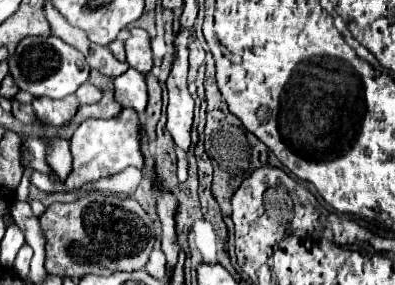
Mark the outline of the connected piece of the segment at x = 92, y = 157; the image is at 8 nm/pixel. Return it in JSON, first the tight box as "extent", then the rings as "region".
{"extent":[25,110,145,190],"region":[[[121,110],[115,118],[99,120],[99,118],[87,118],[81,122],[81,126],[75,130],[75,134],[69,138],[71,154],[73,154],[73,170],[67,178],[59,178],[53,168],[47,164],[47,144],[43,140],[27,140],[25,146],[33,152],[33,168],[41,174],[47,174],[53,184],[63,186],[67,190],[79,190],[85,184],[93,184],[101,178],[111,178],[119,172],[123,172],[127,166],[135,166],[139,170],[145,170],[145,158],[141,154],[141,120],[135,110]]]}

